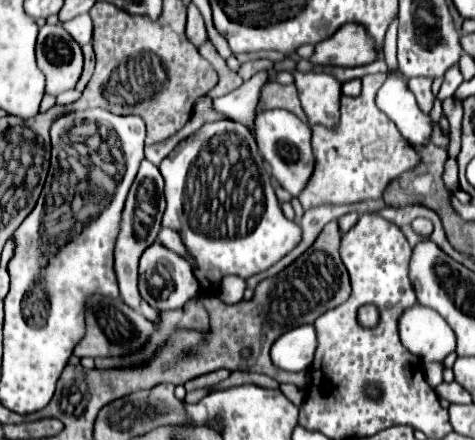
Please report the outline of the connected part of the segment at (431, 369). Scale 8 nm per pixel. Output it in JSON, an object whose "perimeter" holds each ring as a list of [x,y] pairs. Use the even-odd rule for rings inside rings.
{"perimeter":[[[426,364],[426,380],[432,388],[442,384],[442,366],[440,364]]]}

